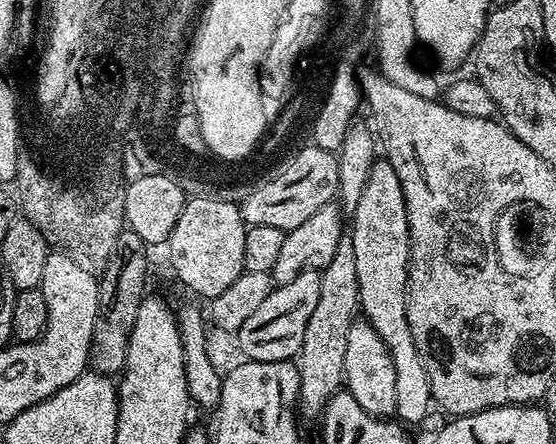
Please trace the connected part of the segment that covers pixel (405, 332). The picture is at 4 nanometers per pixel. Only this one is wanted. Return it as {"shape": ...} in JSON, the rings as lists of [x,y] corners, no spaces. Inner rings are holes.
{"shape":[[[377,158],[374,161],[351,218],[359,308],[379,338],[383,338],[383,346],[387,346],[391,354],[391,362],[395,366],[396,419],[412,426],[428,414],[433,395],[431,382],[427,382],[427,370],[423,370],[423,360],[419,358],[415,340],[411,338],[411,326],[407,326],[409,223],[403,186],[399,186],[399,174],[395,174],[395,166],[391,166],[389,160]]]}

